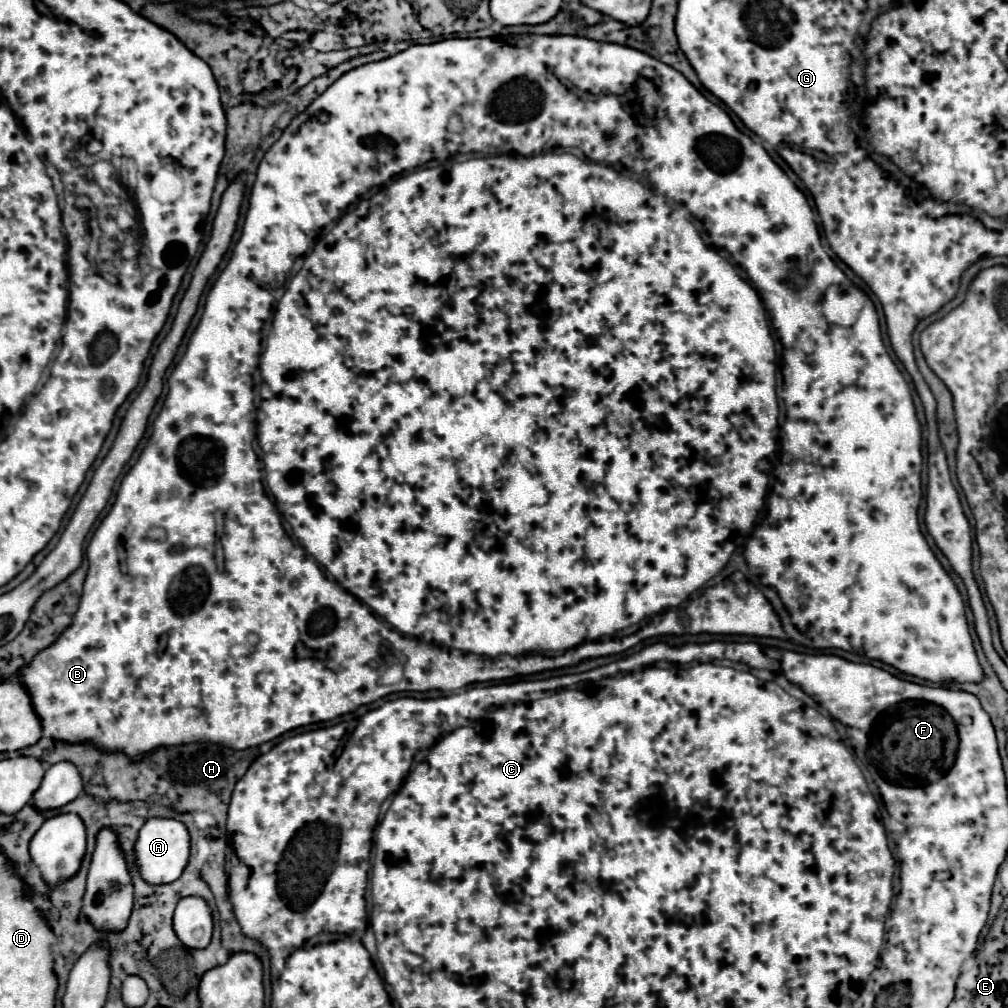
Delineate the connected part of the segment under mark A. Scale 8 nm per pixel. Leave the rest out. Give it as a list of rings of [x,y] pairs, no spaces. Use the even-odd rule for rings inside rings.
[[[148,818],[146,824],[140,828],[138,840],[134,844],[134,864],[142,880],[154,886],[168,884],[180,878],[184,866],[188,864],[188,854],[190,854],[190,834],[182,822],[170,818]]]

